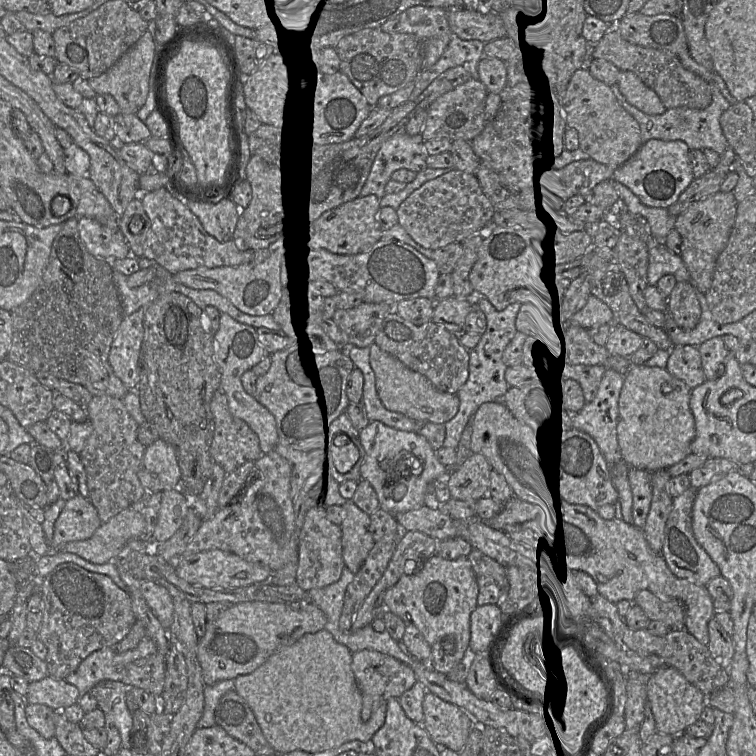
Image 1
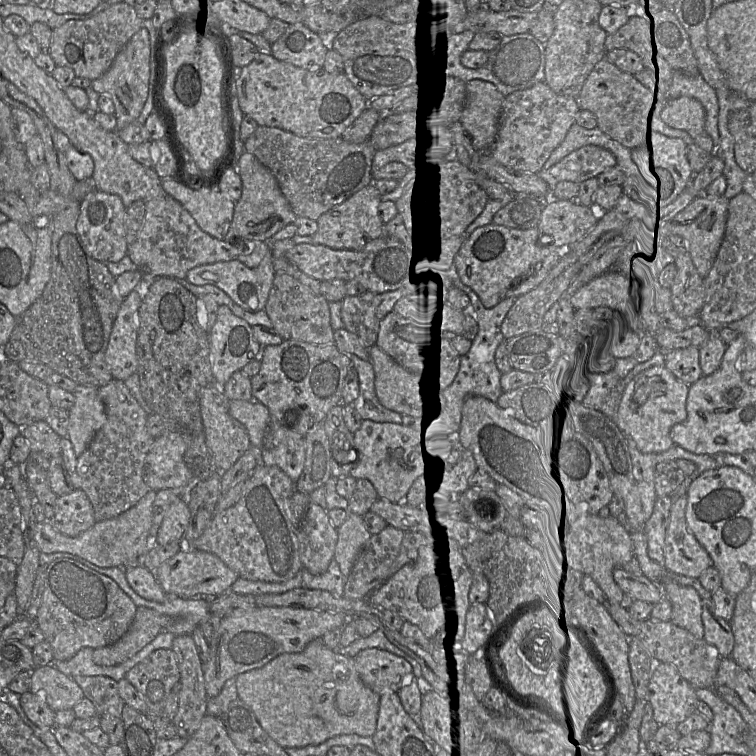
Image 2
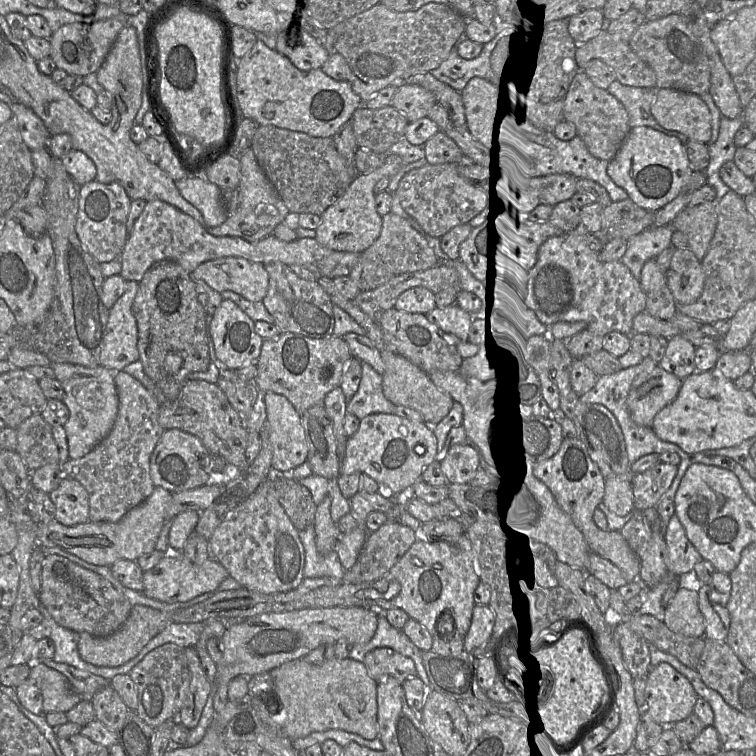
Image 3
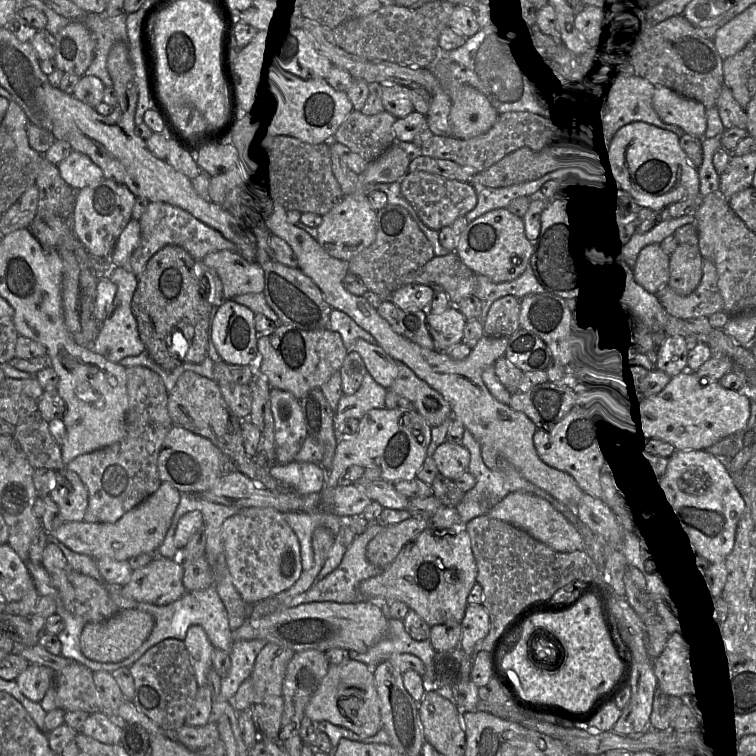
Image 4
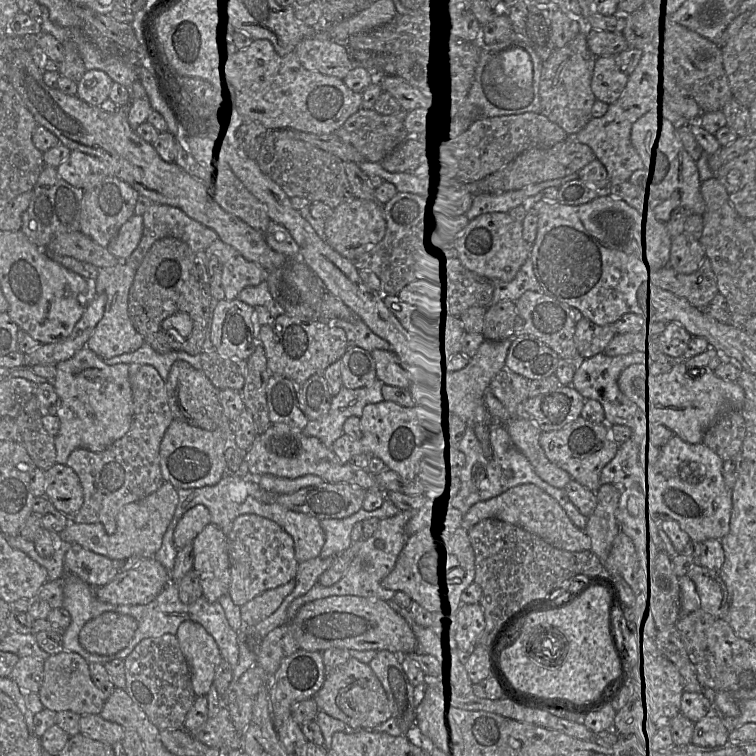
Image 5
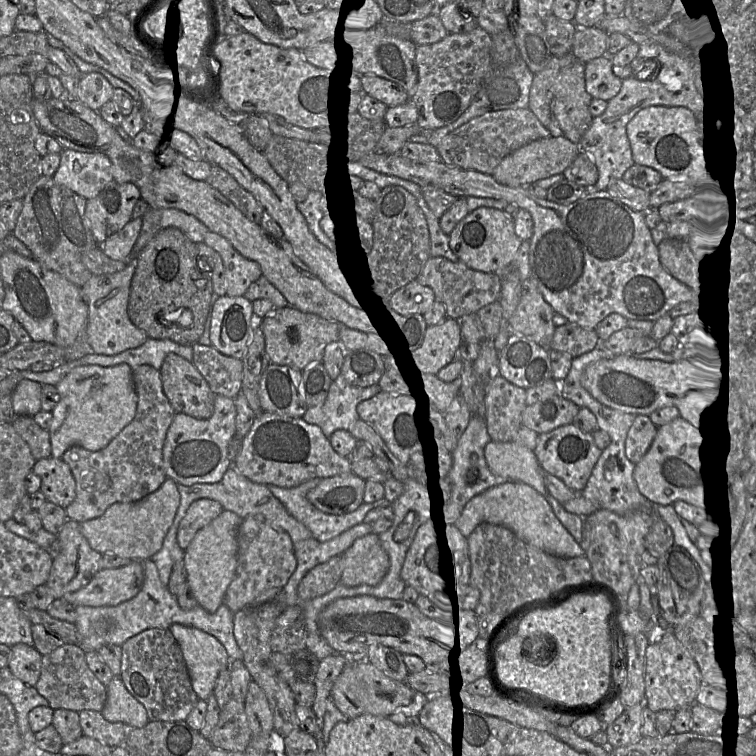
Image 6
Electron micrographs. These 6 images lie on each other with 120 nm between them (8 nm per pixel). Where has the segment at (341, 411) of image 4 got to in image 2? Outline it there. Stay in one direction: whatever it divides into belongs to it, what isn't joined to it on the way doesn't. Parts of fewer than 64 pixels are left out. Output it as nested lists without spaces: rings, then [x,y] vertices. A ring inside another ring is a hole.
[[[350,355],[350,357],[352,367],[357,371],[359,379],[359,395],[350,404],[353,404],[363,420],[403,424],[401,413],[392,411],[380,403],[376,395],[375,372],[371,360],[362,359],[356,355]]]

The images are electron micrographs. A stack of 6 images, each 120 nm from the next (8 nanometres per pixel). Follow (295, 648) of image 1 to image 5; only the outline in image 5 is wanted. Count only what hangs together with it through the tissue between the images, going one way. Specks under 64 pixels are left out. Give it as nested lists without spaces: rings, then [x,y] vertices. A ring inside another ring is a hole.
[[[353,657],[326,675],[322,687],[313,698],[318,711],[321,710],[341,720],[353,729],[372,728],[392,717],[390,704],[382,684],[368,664]]]

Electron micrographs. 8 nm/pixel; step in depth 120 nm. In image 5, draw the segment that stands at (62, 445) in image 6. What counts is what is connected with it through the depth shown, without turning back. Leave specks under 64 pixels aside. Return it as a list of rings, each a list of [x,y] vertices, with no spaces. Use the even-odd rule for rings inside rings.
[[[88,347],[79,350],[73,357],[56,365],[53,386],[58,396],[56,416],[60,427],[54,437],[56,463],[66,464],[72,451],[78,448],[102,452],[122,438],[130,428],[133,415],[132,391],[129,382],[129,365],[107,365]]]

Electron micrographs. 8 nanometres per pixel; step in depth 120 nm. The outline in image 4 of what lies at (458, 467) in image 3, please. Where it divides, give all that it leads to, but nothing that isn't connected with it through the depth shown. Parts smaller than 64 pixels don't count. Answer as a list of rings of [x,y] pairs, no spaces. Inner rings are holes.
[[[444,441],[436,448],[433,458],[439,473],[454,481],[468,470],[471,455],[462,443]]]

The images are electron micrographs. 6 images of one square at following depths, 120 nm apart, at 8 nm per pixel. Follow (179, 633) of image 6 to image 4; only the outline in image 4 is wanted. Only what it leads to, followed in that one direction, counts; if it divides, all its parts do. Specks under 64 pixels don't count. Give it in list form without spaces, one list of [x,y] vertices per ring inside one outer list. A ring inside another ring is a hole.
[[[200,625],[190,626],[183,642],[190,655],[198,687],[207,685],[207,674],[212,668],[212,654],[215,647]]]

